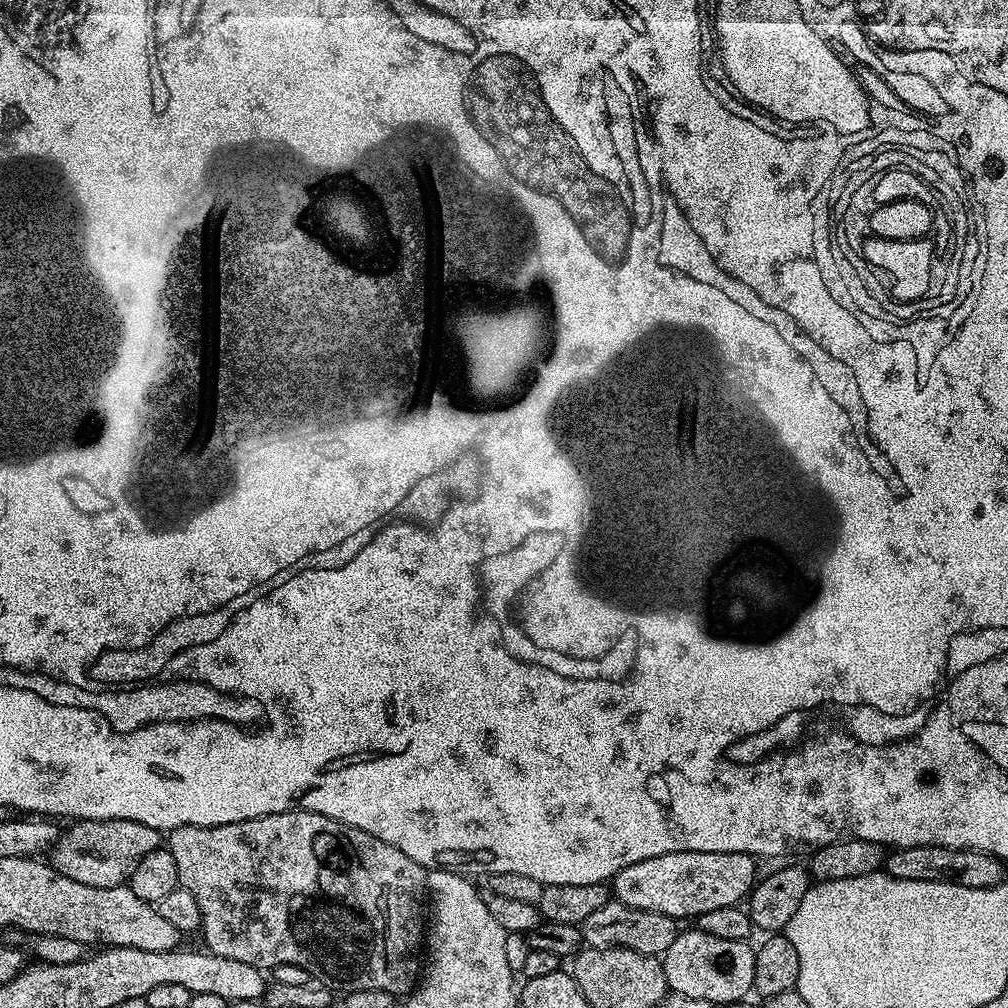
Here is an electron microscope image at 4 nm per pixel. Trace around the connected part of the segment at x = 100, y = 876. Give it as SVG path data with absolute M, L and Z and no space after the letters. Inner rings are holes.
M78 820L67 825L69 828L59 833L50 849L52 869L66 878L74 878L74 882L82 882L82 886L98 886L99 888L118 888L127 885L134 874L138 862L146 858L146 854L154 854L162 846L161 829L154 826L142 826L142 822L129 820Z

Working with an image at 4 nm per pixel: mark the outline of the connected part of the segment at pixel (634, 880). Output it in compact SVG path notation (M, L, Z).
M675 852L674 854L658 854L658 858L646 858L646 862L634 862L634 866L626 866L622 870L618 870L618 874L612 877L610 881L610 892L614 899L626 906L634 906L634 910L654 910L658 914L671 916L677 922L683 922L687 916L695 918L706 914L706 910L719 910L721 906L739 905L758 883L756 864L758 864L757 857L750 855L748 852Z

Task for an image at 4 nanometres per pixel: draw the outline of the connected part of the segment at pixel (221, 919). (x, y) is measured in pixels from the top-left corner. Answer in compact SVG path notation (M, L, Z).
M297 810L266 814L222 826L178 826L167 833L166 847L170 854L174 854L174 862L178 865L180 887L194 894L194 902L198 902L198 908L202 910L200 932L204 936L203 947L207 951L222 958L234 958L234 962L246 962L261 970L271 970L283 964L302 966L302 970L306 970L311 979L321 980L326 987L340 994L354 990L386 990L393 998L404 998L417 987L422 972L422 945L426 940L428 877L426 869L414 862L414 858L406 858L398 846L390 846L390 842L382 842L382 838L366 834L366 830L358 830L334 818L326 818L326 814Z

